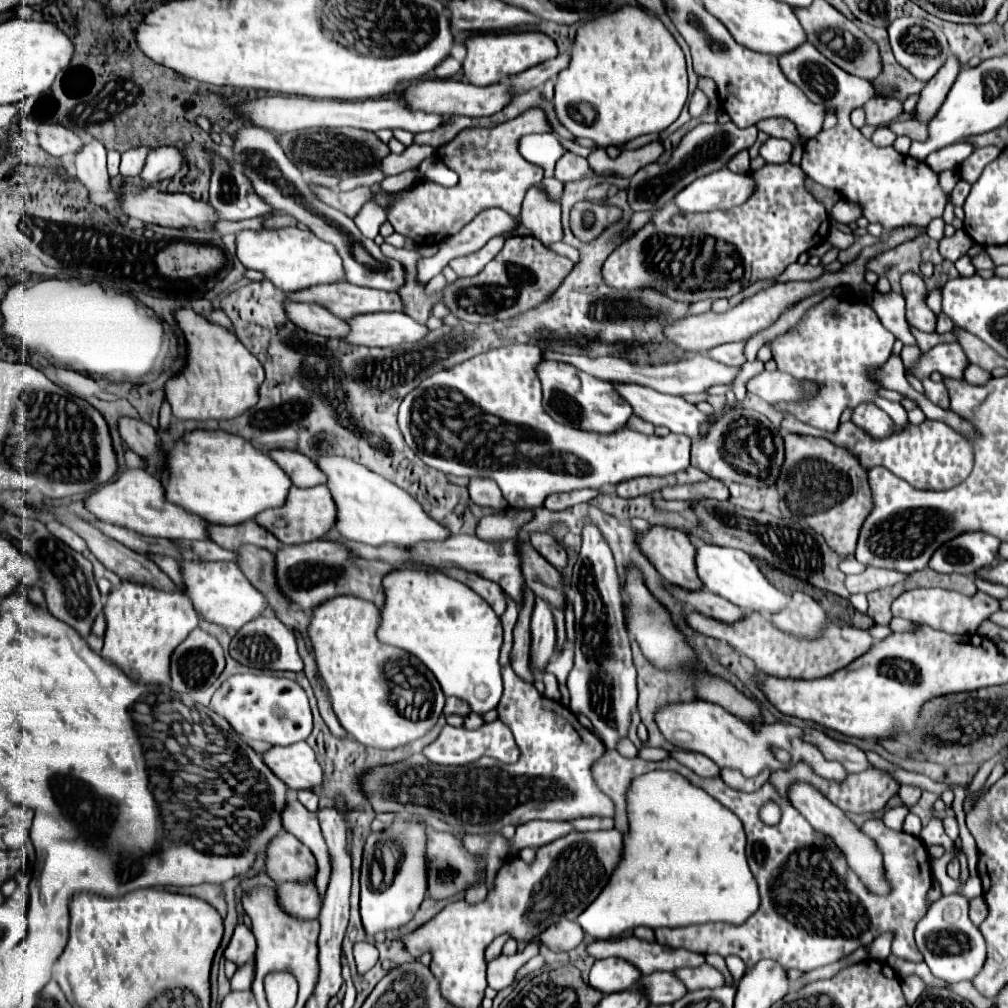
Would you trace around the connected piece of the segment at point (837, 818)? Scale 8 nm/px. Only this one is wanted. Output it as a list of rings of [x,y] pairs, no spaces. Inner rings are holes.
[[[796,783],[796,785],[792,785],[792,789],[790,789],[790,801],[792,801],[792,805],[808,819],[808,823],[810,823],[816,831],[820,831],[822,835],[826,835],[826,837],[832,839],[832,843],[834,843],[834,845],[840,849],[840,853],[844,855],[848,867],[860,877],[860,881],[864,883],[864,887],[866,887],[870,893],[880,895],[880,897],[886,897],[886,895],[892,891],[892,887],[890,887],[890,883],[888,883],[888,879],[886,879],[886,873],[884,873],[882,851],[878,849],[878,845],[876,845],[868,835],[864,835],[864,833],[860,831],[860,827],[858,827],[856,823],[852,823],[852,821],[844,815],[844,811],[840,811],[836,805],[832,805],[824,795],[820,795],[820,793],[818,793],[812,785],[808,785],[808,783]]]

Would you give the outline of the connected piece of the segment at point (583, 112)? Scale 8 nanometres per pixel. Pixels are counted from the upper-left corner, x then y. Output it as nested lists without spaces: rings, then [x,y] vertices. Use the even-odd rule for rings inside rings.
[[[624,5],[620,11],[602,15],[578,27],[570,49],[570,65],[558,73],[554,91],[556,115],[570,133],[588,137],[602,147],[622,145],[646,133],[662,133],[678,119],[688,97],[684,53],[658,17],[648,15],[642,7]]]

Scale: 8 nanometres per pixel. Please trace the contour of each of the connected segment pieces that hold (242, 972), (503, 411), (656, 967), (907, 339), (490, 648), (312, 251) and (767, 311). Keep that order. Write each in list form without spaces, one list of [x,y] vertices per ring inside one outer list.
[[[246,963],[232,977],[232,991],[246,991],[254,981],[254,963]]]
[[[508,345],[508,347],[500,347],[500,349],[492,349],[486,351],[482,355],[476,355],[460,365],[454,365],[452,369],[444,369],[434,373],[432,377],[424,379],[412,393],[408,393],[400,405],[398,411],[398,425],[400,431],[408,443],[408,447],[432,469],[438,469],[446,475],[456,475],[456,477],[490,477],[498,483],[504,499],[510,503],[510,507],[516,509],[530,509],[530,507],[540,507],[544,503],[544,499],[552,493],[564,493],[564,491],[574,491],[574,489],[600,489],[604,485],[618,485],[620,481],[626,479],[634,479],[634,477],[642,477],[642,475],[668,475],[668,473],[676,473],[682,471],[690,465],[690,437],[688,435],[666,435],[666,437],[658,437],[658,435],[644,435],[632,429],[620,429],[608,435],[602,433],[592,433],[592,431],[584,431],[584,429],[576,429],[574,425],[562,425],[558,421],[554,421],[542,407],[540,403],[540,379],[536,377],[536,365],[542,361],[542,353],[540,349],[536,349],[534,345]]]
[[[626,935],[612,941],[594,941],[588,945],[588,953],[594,959],[622,957],[634,963],[644,975],[656,971],[676,971],[680,967],[700,967],[706,959],[700,953],[688,949],[668,949],[648,941],[640,941],[634,935]]]
[[[874,292],[870,301],[870,305],[880,321],[902,341],[902,343],[908,343],[908,345],[914,345],[914,337],[908,329],[908,321],[905,317],[905,299],[901,294],[890,292],[886,295]]]
[[[400,569],[400,573],[390,571],[382,579],[382,585],[384,607],[380,609],[380,625],[376,631],[378,639],[416,655],[434,673],[446,697],[460,697],[468,701],[468,705],[476,713],[486,713],[494,709],[502,697],[502,677],[498,663],[498,651],[502,645],[502,625],[490,605],[464,583],[458,583],[456,579],[444,573]]]
[[[272,227],[272,229],[244,229],[236,233],[236,257],[246,269],[260,271],[264,279],[272,281],[278,289],[296,291],[320,283],[340,283],[344,279],[344,269],[340,255],[332,245],[320,241],[312,231],[302,231],[298,227]]]
[[[906,225],[906,227],[892,229],[886,239],[880,239],[878,243],[874,243],[874,245],[870,245],[870,247],[864,247],[864,249],[860,251],[860,255],[858,255],[854,261],[846,263],[840,271],[826,271],[826,273],[822,273],[822,275],[820,275],[818,279],[814,279],[814,281],[776,283],[776,285],[772,285],[772,287],[768,287],[768,289],[762,289],[760,293],[756,293],[756,295],[744,299],[742,303],[738,303],[736,307],[728,309],[726,313],[712,313],[712,311],[710,311],[710,313],[702,313],[702,315],[692,315],[692,317],[686,317],[684,321],[676,321],[676,323],[668,325],[668,327],[664,329],[664,333],[666,333],[666,337],[668,337],[672,343],[676,343],[676,345],[682,347],[682,349],[688,349],[688,351],[708,351],[708,349],[712,349],[712,347],[716,347],[716,345],[724,345],[724,343],[732,343],[732,341],[748,341],[748,339],[750,339],[752,335],[756,335],[758,331],[768,329],[768,327],[770,327],[784,311],[788,311],[792,305],[800,303],[800,301],[806,299],[806,297],[812,297],[812,295],[816,295],[816,293],[822,293],[824,289],[834,289],[834,287],[838,287],[838,285],[848,285],[848,287],[854,287],[854,291],[858,293],[858,297],[864,299],[864,297],[870,295],[870,291],[872,291],[872,287],[870,287],[870,285],[866,283],[866,279],[864,279],[866,263],[868,263],[872,257],[876,257],[876,255],[880,255],[880,253],[884,253],[884,251],[890,251],[890,249],[894,249],[894,247],[906,243],[906,241],[912,241],[912,239],[916,239],[918,235],[922,235],[922,233],[926,233],[926,227]]]

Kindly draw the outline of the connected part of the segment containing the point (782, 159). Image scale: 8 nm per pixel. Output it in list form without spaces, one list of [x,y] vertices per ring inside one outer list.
[[[770,137],[762,145],[760,155],[766,159],[766,163],[786,163],[786,161],[790,161],[792,149],[794,149],[794,145],[788,139],[774,139],[774,137]]]

